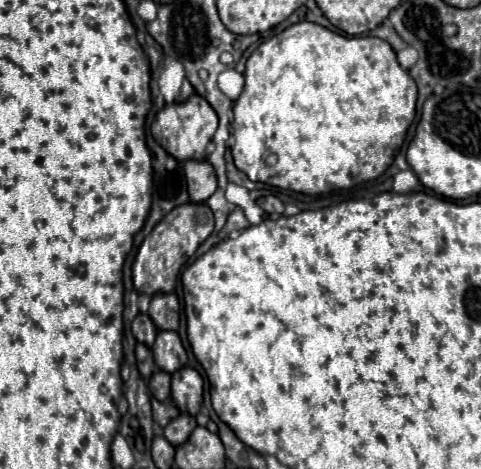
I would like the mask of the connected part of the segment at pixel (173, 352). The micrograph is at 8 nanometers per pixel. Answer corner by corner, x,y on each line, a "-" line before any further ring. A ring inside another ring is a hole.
158,331
156,341
152,345
152,353
154,353
156,365
168,373
182,369
188,361
186,349
176,331

